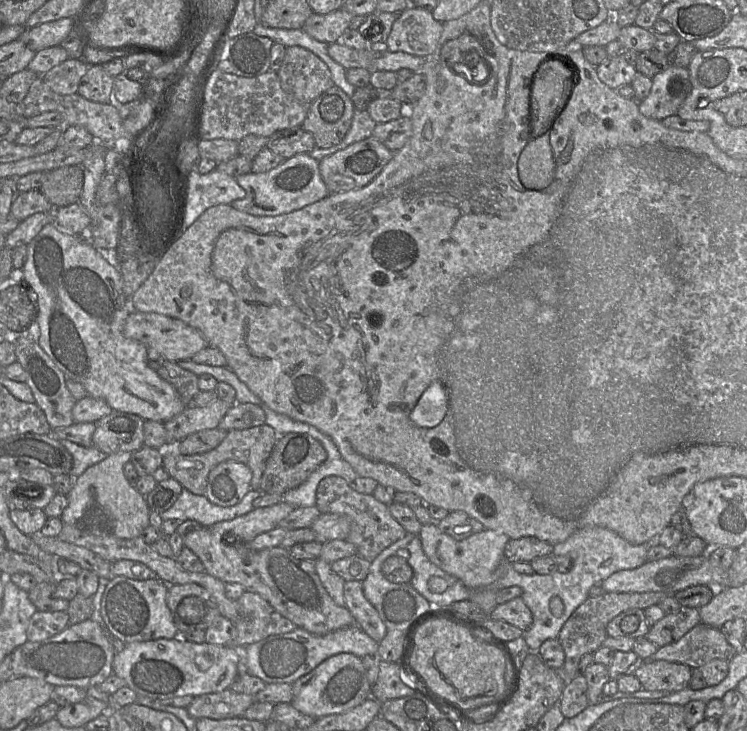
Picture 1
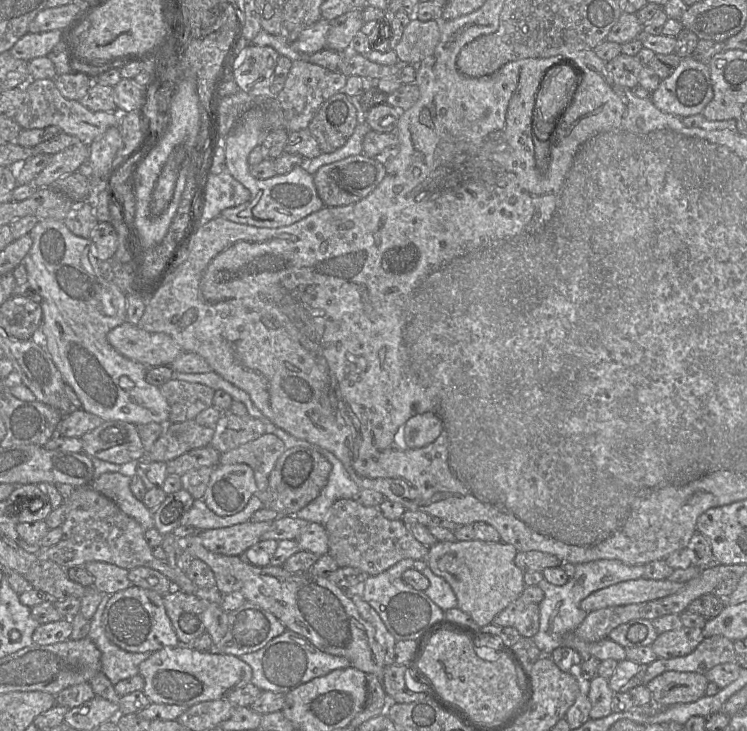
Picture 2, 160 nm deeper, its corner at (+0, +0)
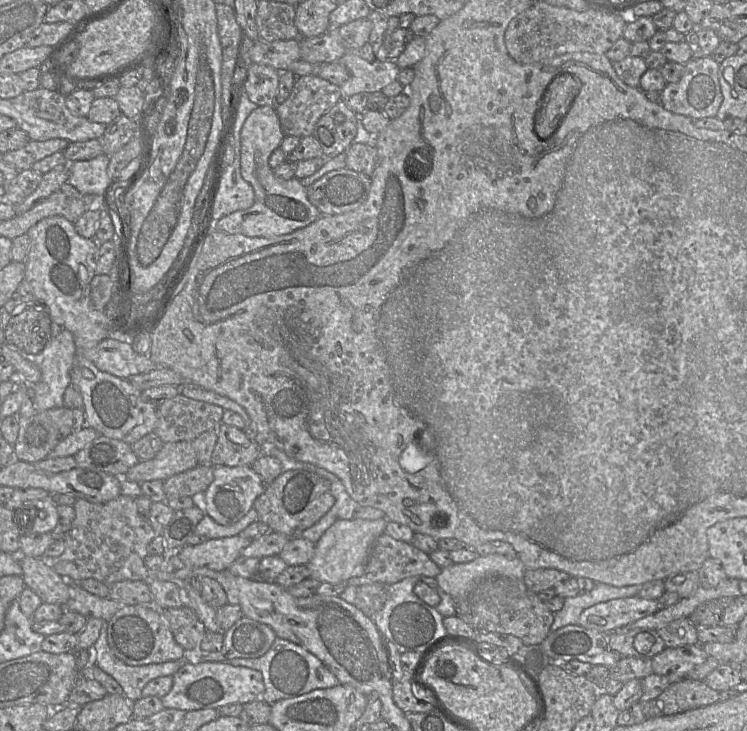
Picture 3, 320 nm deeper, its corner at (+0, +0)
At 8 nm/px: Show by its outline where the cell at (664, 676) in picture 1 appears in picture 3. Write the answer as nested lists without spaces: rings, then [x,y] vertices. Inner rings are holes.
[[[683,678],[670,684],[659,696],[662,715],[697,709],[719,701],[718,692],[703,680]]]

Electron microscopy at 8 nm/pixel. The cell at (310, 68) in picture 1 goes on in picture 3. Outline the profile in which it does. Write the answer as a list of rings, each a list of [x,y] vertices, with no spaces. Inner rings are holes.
[[[315,75],[296,77],[287,99],[275,107],[284,136],[312,136],[319,118],[341,99],[338,85]]]

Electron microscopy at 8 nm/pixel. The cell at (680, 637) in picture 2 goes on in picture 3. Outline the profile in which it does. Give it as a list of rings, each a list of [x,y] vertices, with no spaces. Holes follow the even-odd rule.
[[[700,643],[665,647],[651,659],[653,673],[666,676],[671,683],[687,677],[687,674],[705,662],[707,654]]]

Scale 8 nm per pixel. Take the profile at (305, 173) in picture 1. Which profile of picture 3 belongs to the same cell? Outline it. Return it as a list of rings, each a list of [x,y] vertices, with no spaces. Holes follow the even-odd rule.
[[[258,106],[246,118],[240,131],[240,173],[252,186],[255,201],[250,208],[235,211],[219,219],[217,230],[247,237],[272,238],[306,227],[321,216],[318,209],[308,200],[307,187],[304,187],[299,179],[277,179],[268,164],[271,153],[279,148],[283,138],[274,106]]]

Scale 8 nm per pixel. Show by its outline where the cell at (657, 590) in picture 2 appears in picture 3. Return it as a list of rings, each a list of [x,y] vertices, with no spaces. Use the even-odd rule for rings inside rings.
[[[638,596],[595,604],[582,611],[578,625],[608,634],[659,610],[658,600]]]

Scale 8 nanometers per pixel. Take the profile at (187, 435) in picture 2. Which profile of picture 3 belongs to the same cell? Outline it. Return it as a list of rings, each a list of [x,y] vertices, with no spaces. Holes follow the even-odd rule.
[[[167,442],[154,458],[139,461],[123,478],[139,485],[146,481],[164,481],[197,465],[192,442]]]

